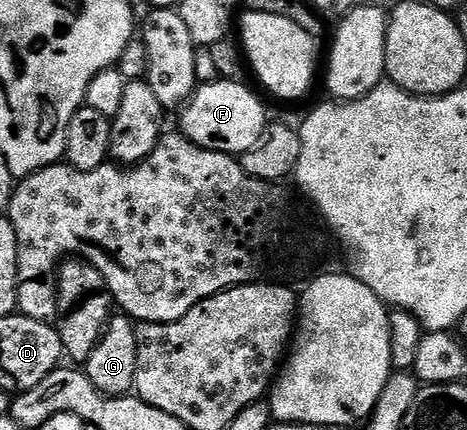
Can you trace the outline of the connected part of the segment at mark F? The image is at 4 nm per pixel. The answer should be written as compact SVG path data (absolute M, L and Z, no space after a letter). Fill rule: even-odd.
M243 81L202 84L182 108L178 116L178 130L189 141L210 151L238 157L253 149L263 138L269 126L269 118L262 101L245 84Z

